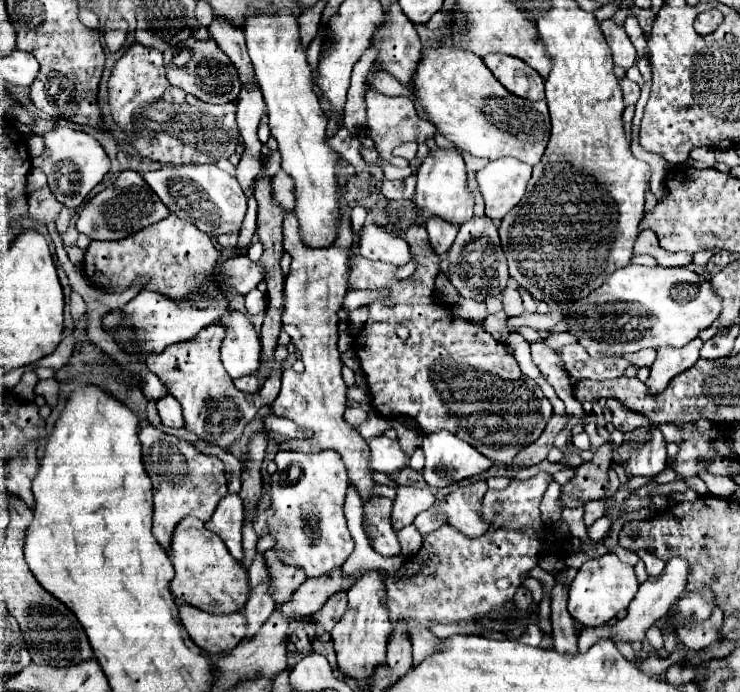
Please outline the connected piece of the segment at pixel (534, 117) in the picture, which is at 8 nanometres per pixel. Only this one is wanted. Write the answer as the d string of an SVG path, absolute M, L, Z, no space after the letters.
M439 43L439 47L431 47L423 51L423 59L417 65L413 77L413 99L425 107L431 117L431 123L461 151L467 151L475 157L499 159L505 155L517 157L527 165L537 165L543 157L543 151L549 141L549 111L545 101L529 101L509 93L485 67L483 59L473 55L471 51L449 49Z

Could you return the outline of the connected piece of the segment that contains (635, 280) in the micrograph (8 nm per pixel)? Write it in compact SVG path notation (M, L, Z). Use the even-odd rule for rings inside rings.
M627 265L617 269L607 281L595 289L585 299L571 305L571 315L567 323L571 325L571 333L579 337L579 343L587 349L591 357L605 357L605 355L627 355L637 353L641 349L657 349L657 347L683 347L685 343L699 337L699 333L719 317L721 313L721 297L711 287L711 281L705 281L697 273L689 269L667 269L667 267L641 267L641 265Z

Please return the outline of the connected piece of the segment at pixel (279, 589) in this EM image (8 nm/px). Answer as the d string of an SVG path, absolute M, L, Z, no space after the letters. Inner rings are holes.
M275 549L265 551L265 559L271 575L271 595L277 603L287 603L299 589L299 585L307 581L307 575L303 569L285 565L283 559L275 553Z

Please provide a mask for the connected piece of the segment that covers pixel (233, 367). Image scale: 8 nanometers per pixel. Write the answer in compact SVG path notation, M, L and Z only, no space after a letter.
M227 311L221 323L227 327L227 337L221 345L221 361L227 373L233 379L255 375L261 365L261 345L251 319L239 311Z

